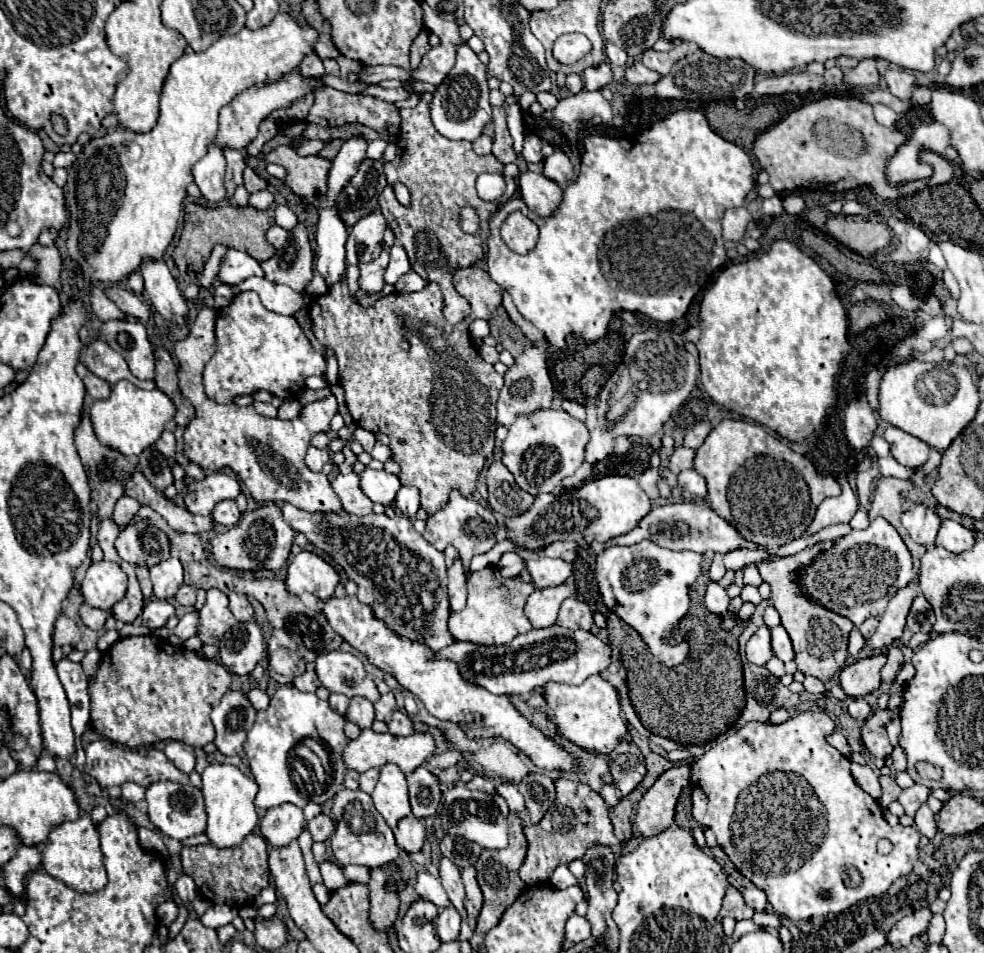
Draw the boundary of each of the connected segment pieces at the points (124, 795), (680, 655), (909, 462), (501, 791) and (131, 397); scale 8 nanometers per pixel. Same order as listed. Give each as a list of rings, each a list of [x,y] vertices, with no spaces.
[[[133,783],[121,785],[121,799],[123,799],[123,801],[129,801],[129,803],[143,801],[143,799],[145,799],[145,787],[133,785]]]
[[[647,539],[631,547],[609,547],[597,555],[595,575],[607,609],[631,625],[643,637],[649,651],[667,667],[683,663],[689,655],[689,643],[685,639],[679,641],[679,645],[667,645],[665,635],[671,633],[689,611],[689,587],[701,573],[701,561],[701,553],[671,551]]]
[[[889,425],[883,433],[885,441],[891,445],[891,455],[909,469],[919,469],[927,459],[929,459],[929,445],[905,431],[901,431],[899,427]]]
[[[497,783],[497,785],[495,785],[495,793],[507,801],[507,805],[509,805],[511,811],[517,811],[519,817],[523,817],[525,805],[523,805],[523,797],[521,797],[521,793],[517,791],[515,785],[511,785],[511,783]]]
[[[119,381],[117,385],[113,385],[111,397],[105,401],[93,401],[89,409],[89,417],[97,439],[103,445],[127,457],[139,455],[143,449],[153,445],[161,437],[165,425],[173,419],[173,415],[175,415],[175,405],[161,389],[143,391],[129,381]]]

